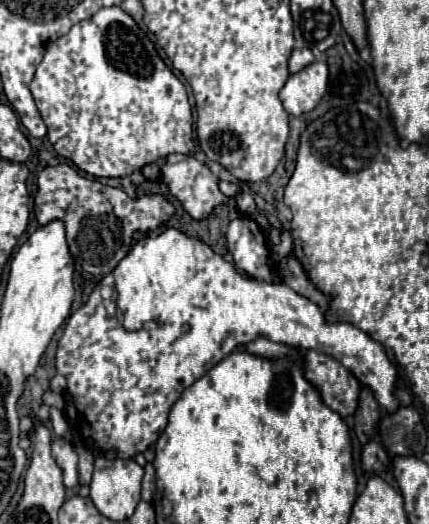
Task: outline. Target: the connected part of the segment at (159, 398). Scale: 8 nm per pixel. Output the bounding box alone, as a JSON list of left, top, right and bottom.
[57,227,399,459]

